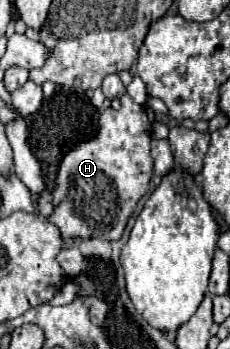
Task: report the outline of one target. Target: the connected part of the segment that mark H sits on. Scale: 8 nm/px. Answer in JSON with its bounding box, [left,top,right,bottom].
[50,94,154,240]

